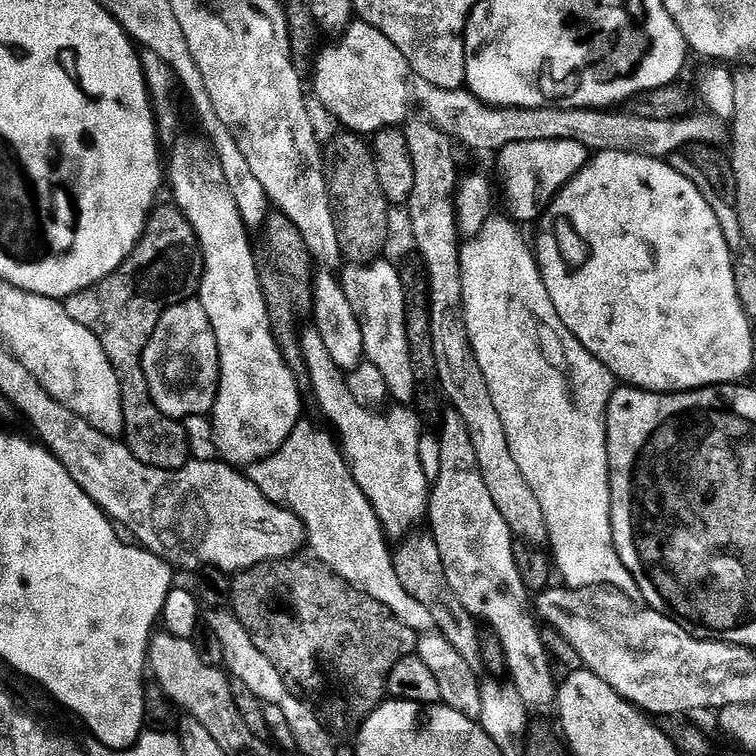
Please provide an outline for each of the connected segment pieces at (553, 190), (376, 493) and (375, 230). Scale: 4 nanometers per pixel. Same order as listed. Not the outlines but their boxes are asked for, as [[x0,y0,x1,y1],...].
[[495,140,589,225],[300,326,430,541],[322,130,390,262]]

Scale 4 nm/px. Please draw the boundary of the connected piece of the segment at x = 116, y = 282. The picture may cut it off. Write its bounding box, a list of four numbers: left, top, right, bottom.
[63,203,204,472]

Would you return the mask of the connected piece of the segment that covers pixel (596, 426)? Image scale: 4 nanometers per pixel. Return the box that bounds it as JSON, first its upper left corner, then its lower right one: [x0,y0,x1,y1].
[460,218,630,590]

